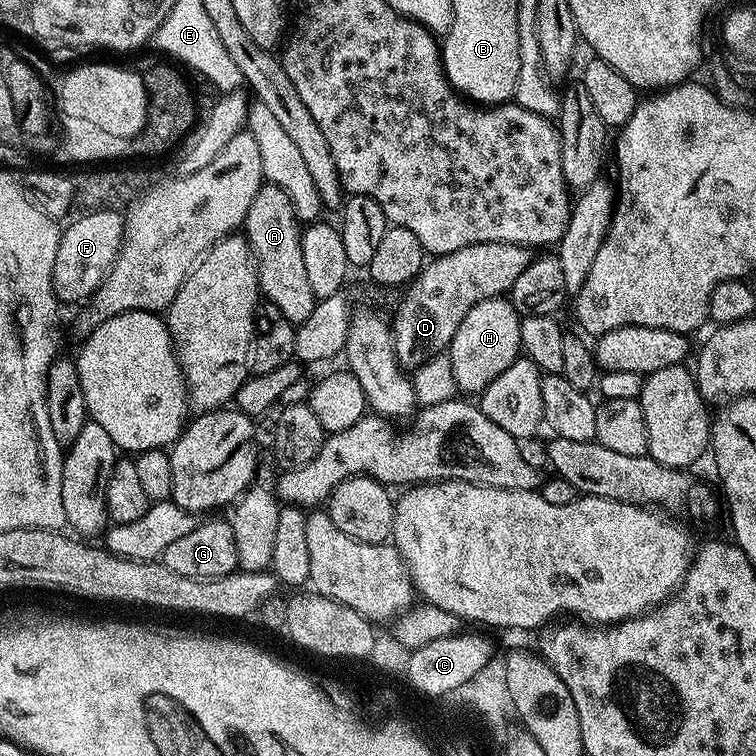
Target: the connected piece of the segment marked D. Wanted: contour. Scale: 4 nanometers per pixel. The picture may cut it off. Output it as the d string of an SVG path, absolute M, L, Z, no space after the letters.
M482 242L429 259L420 275L403 289L404 297L396 308L396 317L390 320L397 361L405 369L415 370L424 361L441 355L471 308L478 306L478 302L511 293L518 274L534 260L528 252L531 251L522 244Z

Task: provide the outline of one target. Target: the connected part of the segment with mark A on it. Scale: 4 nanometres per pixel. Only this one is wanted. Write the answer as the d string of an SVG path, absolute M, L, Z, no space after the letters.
M268 182L261 186L250 202L250 208L242 225L242 235L247 241L248 251L254 265L259 295L267 303L278 306L278 310L286 314L286 318L293 326L306 322L306 318L310 318L314 306L318 303L314 290L310 290L310 282L306 279L306 262L300 245L301 231L301 221L296 219L294 206L287 194L276 184Z

